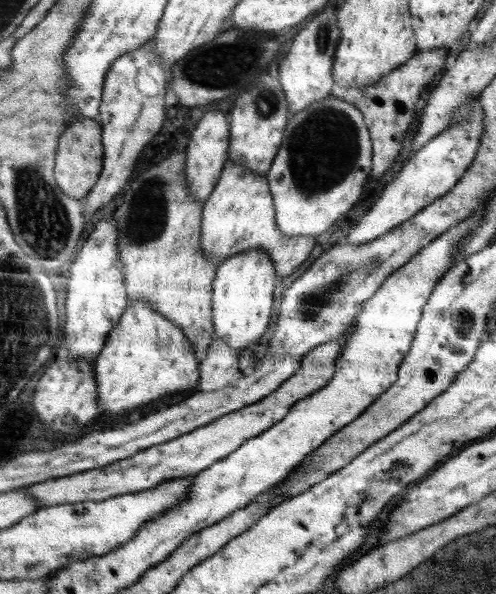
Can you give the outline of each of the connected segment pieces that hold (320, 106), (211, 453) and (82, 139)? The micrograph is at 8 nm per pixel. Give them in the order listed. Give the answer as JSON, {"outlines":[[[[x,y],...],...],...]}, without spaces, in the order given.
{"outlines":[[[[326,96],[320,102],[312,102],[306,110],[289,118],[284,129],[282,144],[265,174],[270,194],[274,198],[276,226],[284,236],[312,236],[316,238],[346,214],[356,204],[372,168],[372,140],[370,130],[362,114],[348,102],[334,96]]],[[[356,318],[348,325],[348,329],[344,330],[342,337],[318,345],[306,353],[300,368],[294,375],[261,401],[242,407],[236,412],[224,414],[205,426],[192,430],[188,434],[182,434],[179,438],[139,451],[134,457],[113,462],[100,469],[30,484],[24,487],[26,493],[30,493],[30,497],[39,502],[39,507],[52,507],[85,501],[100,502],[118,495],[154,488],[162,481],[195,476],[209,468],[213,462],[226,458],[228,454],[236,451],[246,440],[255,438],[276,422],[280,422],[286,416],[287,410],[291,410],[298,400],[324,388],[334,376],[336,358],[340,356],[344,344],[352,336],[354,326],[356,326]]],[[[97,118],[74,121],[66,126],[57,141],[58,149],[56,149],[53,170],[56,184],[67,197],[82,200],[96,184],[100,171],[102,171],[104,160],[102,126],[100,126]]]]}

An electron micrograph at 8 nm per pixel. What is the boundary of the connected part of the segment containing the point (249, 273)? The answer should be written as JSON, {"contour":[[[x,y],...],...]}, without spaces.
{"contour":[[[248,250],[232,254],[216,268],[212,283],[212,314],[215,340],[226,340],[234,354],[252,346],[268,330],[270,312],[274,306],[272,292],[278,284],[272,260],[266,252]]]}

